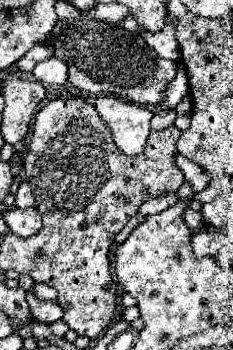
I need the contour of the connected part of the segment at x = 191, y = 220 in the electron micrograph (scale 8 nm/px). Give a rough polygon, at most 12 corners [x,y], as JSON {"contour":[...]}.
{"contour":[[187,209],[183,213],[185,223],[197,231],[205,227],[199,211]]}

